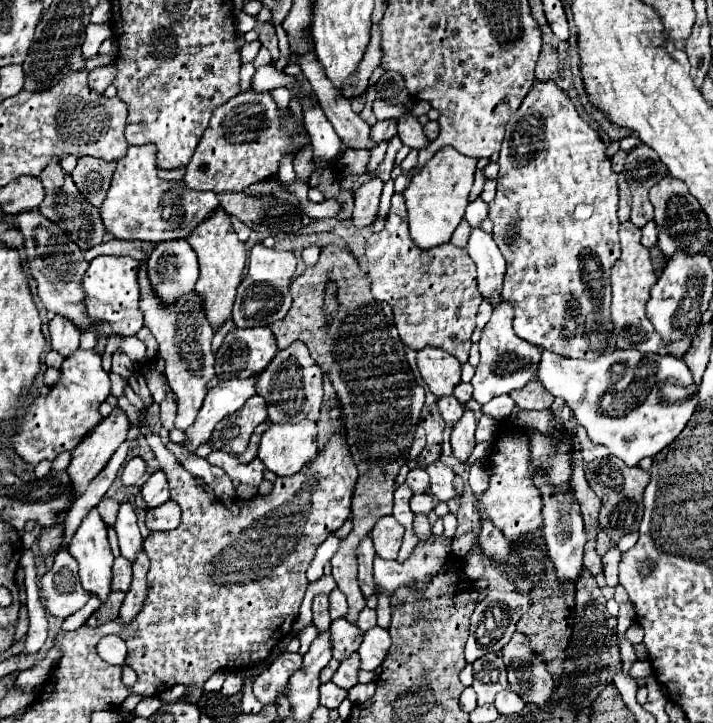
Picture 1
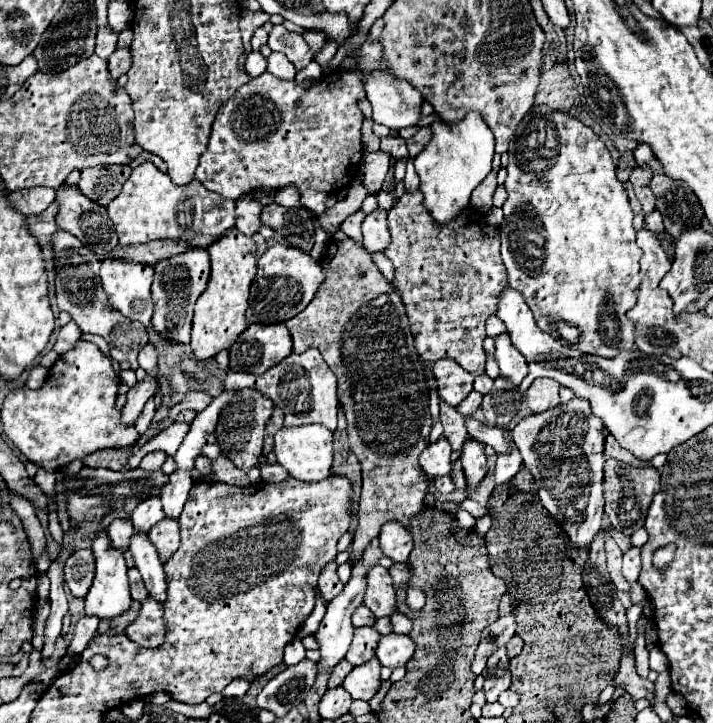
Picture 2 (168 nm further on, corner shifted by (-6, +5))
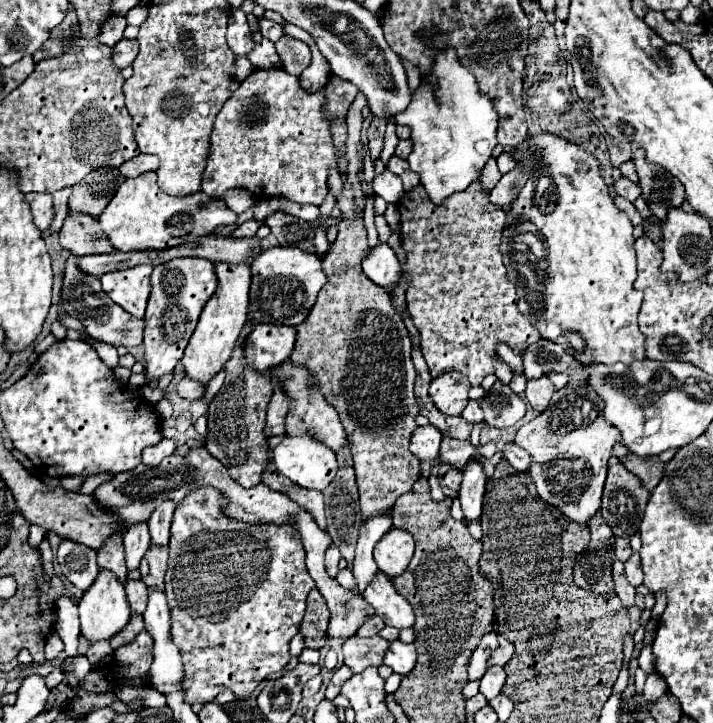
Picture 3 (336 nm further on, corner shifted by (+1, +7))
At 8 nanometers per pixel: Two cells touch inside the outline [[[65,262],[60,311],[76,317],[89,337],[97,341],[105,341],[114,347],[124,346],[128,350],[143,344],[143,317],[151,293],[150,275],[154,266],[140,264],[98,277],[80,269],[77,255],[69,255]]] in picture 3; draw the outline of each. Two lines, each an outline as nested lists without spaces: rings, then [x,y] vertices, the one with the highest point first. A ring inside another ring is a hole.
[[[69,255],[66,259],[66,271],[62,285],[62,301],[60,301],[60,311],[76,317],[89,337],[97,341],[105,341],[114,347],[124,346],[130,350],[132,347],[143,344],[143,332],[145,321],[129,315],[120,305],[116,305],[108,295],[102,291],[101,282],[98,276],[90,275],[79,267],[77,255]]]
[[[136,265],[99,277],[102,291],[129,315],[143,319],[151,293],[150,275],[154,266]]]

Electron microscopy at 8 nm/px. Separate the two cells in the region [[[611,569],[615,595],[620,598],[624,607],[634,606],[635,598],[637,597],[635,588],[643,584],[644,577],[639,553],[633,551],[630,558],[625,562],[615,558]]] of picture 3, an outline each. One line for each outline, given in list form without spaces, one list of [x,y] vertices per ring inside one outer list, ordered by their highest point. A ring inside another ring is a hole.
[[[633,551],[630,558],[623,562],[623,565],[625,567],[625,579],[628,580],[628,583],[630,583],[630,585],[636,588],[636,586],[643,584],[644,574],[639,553]]]
[[[615,558],[612,564],[612,577],[614,582],[614,592],[617,598],[620,598],[622,605],[626,608],[635,605],[635,598],[637,597],[637,592],[634,586],[628,583],[625,579],[625,567],[623,562]]]

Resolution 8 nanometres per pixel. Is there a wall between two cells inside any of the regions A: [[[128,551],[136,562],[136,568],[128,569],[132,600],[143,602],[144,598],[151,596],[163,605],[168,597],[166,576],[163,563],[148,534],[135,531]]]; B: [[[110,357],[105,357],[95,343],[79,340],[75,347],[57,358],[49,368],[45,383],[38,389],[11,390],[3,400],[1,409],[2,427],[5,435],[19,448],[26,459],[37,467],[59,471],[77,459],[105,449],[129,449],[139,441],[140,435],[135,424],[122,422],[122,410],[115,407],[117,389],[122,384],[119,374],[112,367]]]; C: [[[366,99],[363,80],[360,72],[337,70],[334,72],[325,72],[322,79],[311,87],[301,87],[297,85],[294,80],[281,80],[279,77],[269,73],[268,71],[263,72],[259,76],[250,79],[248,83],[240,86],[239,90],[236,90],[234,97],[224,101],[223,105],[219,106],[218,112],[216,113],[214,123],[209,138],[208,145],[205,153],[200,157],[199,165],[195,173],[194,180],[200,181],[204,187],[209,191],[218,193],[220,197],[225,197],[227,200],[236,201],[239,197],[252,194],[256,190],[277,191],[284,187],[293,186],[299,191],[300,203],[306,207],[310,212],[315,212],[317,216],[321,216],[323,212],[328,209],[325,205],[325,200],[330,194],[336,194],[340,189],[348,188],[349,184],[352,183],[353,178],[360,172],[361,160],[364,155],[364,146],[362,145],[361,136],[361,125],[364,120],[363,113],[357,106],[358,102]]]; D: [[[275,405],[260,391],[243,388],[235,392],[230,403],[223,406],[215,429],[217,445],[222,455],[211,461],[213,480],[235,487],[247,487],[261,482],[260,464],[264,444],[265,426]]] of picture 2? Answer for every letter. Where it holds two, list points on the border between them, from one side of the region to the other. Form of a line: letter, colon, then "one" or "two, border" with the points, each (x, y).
A: two, border (135, 568), (140, 572), (144, 587), (149, 595)
B: one
C: one
D: two, border (222, 454), (239, 468), (248, 469), (255, 465), (257, 466)

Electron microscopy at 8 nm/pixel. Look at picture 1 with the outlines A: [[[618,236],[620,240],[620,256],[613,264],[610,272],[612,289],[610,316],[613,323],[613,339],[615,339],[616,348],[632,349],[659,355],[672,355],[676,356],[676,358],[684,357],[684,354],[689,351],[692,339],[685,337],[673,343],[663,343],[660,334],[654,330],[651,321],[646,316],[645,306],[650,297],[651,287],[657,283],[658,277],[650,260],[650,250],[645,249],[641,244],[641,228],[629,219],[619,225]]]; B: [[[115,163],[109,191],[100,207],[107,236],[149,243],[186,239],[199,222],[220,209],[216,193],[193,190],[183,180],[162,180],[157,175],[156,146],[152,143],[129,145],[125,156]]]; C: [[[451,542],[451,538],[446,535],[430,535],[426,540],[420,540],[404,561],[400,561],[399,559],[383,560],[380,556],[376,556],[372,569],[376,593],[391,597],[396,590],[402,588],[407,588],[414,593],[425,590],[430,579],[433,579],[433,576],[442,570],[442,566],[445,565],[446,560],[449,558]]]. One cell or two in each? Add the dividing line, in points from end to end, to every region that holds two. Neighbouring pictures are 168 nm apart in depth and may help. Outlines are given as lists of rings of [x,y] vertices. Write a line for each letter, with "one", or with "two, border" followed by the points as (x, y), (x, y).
A: one
B: one
C: one

